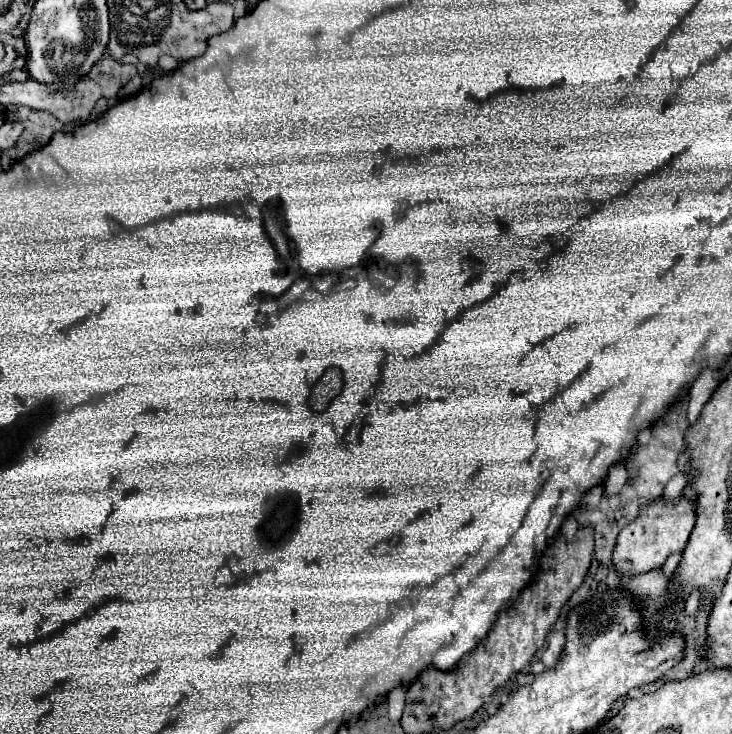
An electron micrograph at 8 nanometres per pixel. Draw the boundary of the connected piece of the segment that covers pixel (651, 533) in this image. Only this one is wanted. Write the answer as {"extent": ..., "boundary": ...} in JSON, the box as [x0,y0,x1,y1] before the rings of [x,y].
{"extent":[613,495,695,577],"boundary":[[[679,495],[667,503],[659,497],[651,505],[643,507],[637,521],[629,523],[619,533],[617,545],[613,551],[615,571],[623,577],[625,575],[635,577],[635,575],[641,575],[641,573],[647,573],[647,571],[661,567],[669,555],[673,555],[675,551],[683,551],[693,525],[695,525],[695,507],[693,507],[691,497]]]}

